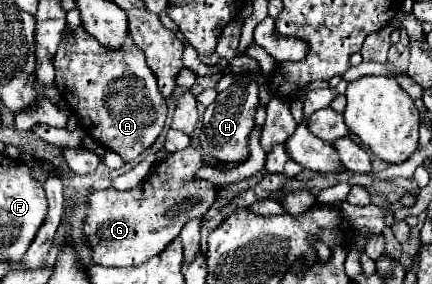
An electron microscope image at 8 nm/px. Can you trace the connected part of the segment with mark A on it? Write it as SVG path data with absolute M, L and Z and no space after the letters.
M82 27L74 29L74 37L76 43L66 45L62 41L54 57L56 87L70 111L82 117L82 129L92 139L120 155L122 161L136 161L154 145L166 121L166 101L158 91L156 77L130 37L122 51L110 51L94 37L88 37Z

